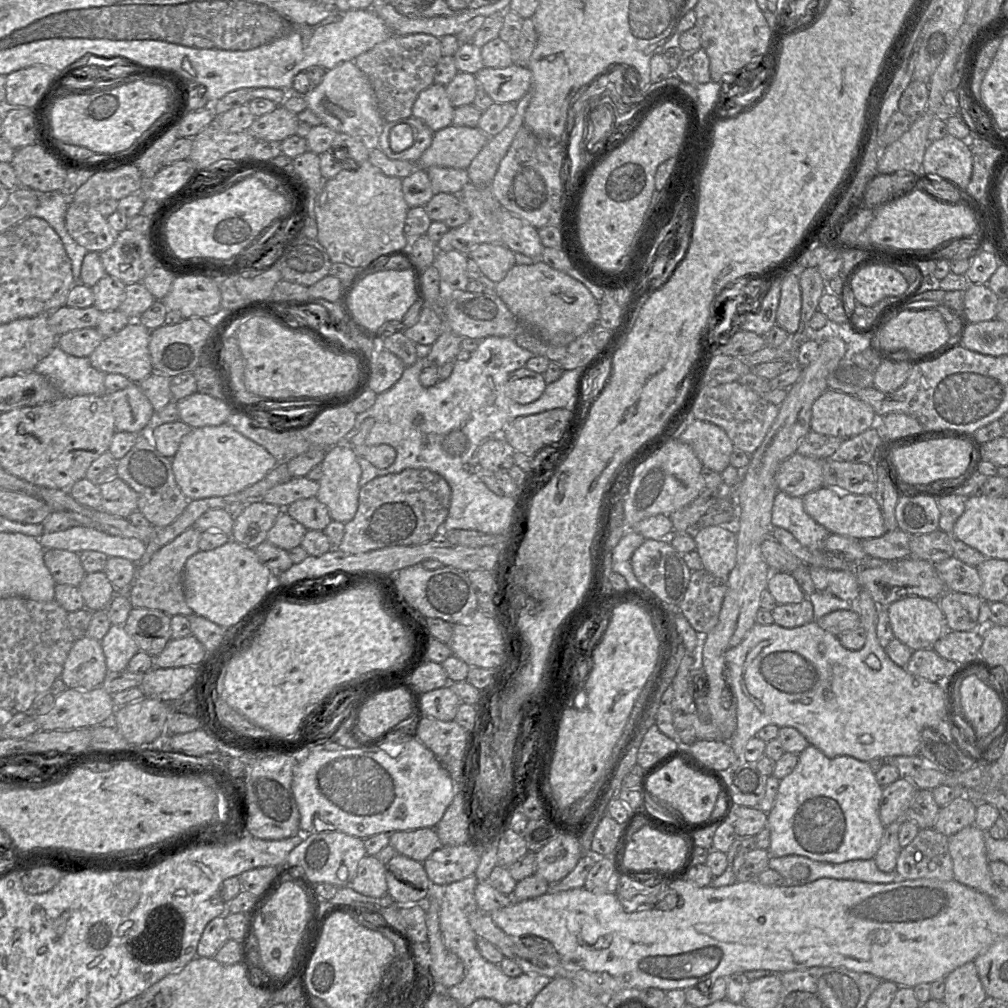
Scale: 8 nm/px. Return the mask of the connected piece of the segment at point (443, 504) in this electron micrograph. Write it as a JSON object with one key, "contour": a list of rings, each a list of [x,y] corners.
{"contour":[[[405,469],[374,478],[360,488],[356,514],[344,524],[344,535],[337,548],[349,554],[360,554],[390,546],[428,542],[442,531],[450,496],[451,489],[446,480],[427,469]]]}

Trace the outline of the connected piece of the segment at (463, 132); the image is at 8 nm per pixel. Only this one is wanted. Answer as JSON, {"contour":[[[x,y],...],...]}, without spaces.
{"contour":[[[451,124],[434,132],[432,143],[420,157],[417,167],[467,169],[489,138],[478,127]]]}

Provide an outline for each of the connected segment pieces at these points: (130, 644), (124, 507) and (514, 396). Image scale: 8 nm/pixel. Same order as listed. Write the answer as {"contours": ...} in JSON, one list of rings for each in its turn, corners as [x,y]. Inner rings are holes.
{"contours":[[[[111,625],[101,640],[101,646],[109,672],[125,670],[130,659],[139,651],[123,625]]],[[[119,477],[104,482],[99,488],[102,496],[101,510],[122,518],[128,518],[138,510],[136,492]]],[[[522,367],[509,375],[506,395],[513,401],[525,405],[539,399],[546,386],[543,374]]]]}

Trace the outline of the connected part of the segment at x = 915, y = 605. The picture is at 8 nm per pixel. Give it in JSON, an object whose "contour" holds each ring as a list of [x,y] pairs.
{"contour":[[[909,596],[892,602],[887,612],[894,637],[913,651],[932,648],[934,643],[951,631],[938,601],[918,596]]]}

